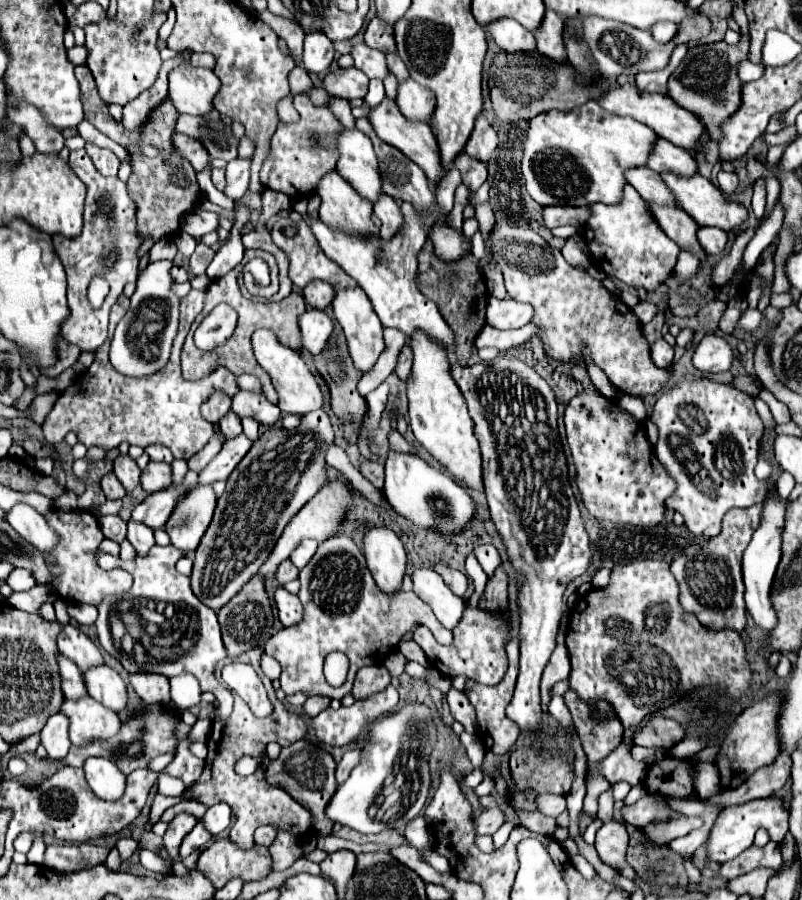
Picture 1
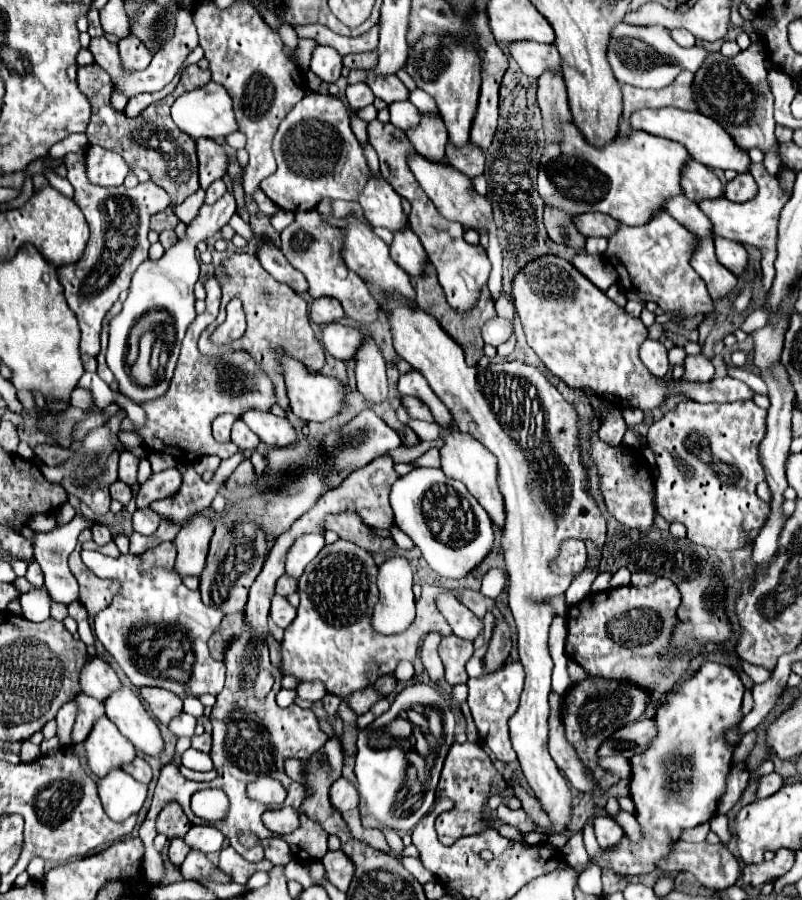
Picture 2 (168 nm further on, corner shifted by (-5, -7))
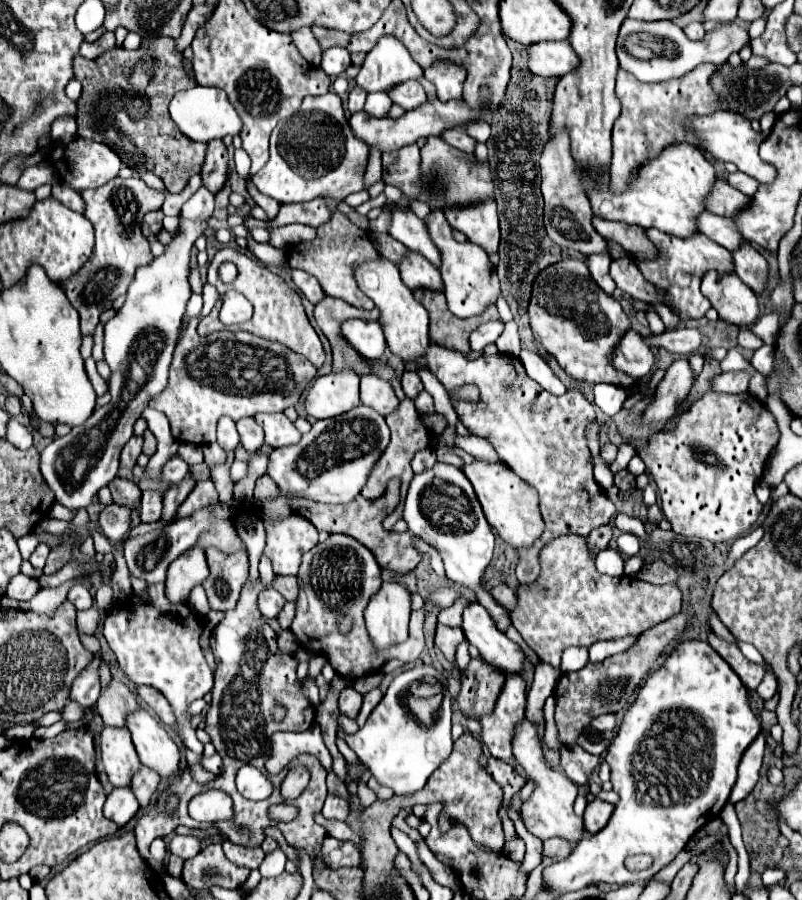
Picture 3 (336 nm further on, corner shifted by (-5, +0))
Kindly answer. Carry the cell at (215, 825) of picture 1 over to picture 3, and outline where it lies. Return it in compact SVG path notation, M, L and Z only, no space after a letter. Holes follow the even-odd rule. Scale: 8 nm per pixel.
M173 836L169 850L187 860L187 858L195 856L201 850L201 846L203 846L203 842L197 836Z

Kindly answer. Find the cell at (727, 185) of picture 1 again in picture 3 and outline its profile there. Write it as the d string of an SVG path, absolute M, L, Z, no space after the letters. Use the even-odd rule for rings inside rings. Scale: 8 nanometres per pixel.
M743 172L729 174L727 182L729 182L733 188L737 188L739 192L747 194L747 196L753 196L753 194L755 194L755 190L757 190L757 186L759 186L759 182L755 182L755 178L751 178L751 176L743 174Z

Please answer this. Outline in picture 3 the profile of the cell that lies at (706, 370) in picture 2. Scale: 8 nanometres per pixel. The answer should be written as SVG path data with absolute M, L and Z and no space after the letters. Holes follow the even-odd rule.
M687 358L675 360L667 368L663 380L659 382L655 400L643 414L643 422L647 424L647 422L671 418L677 412L679 404L687 398L687 392L691 390L693 382L695 382L695 372L693 372L689 360Z

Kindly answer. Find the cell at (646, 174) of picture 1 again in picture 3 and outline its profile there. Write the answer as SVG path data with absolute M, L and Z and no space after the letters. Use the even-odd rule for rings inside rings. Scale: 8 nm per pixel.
M703 210L703 214L699 214L697 218L697 228L707 236L711 238L713 242L725 246L727 250L735 250L743 238L739 236L735 224L731 218L723 218L723 216L715 216L707 210Z

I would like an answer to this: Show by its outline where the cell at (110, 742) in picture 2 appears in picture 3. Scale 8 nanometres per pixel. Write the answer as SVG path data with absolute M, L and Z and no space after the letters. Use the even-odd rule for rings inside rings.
M103 726L99 734L99 748L109 782L113 786L127 786L131 782L131 776L141 766L129 730Z

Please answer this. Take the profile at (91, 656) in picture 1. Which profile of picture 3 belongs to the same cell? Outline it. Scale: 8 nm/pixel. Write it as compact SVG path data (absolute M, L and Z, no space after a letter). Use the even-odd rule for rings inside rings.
M111 680L107 686L101 688L101 696L97 700L97 712L107 726L125 726L125 716L135 710L137 698L133 692L117 680Z

